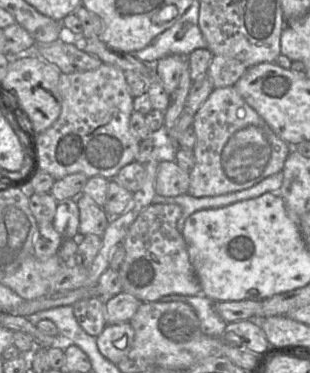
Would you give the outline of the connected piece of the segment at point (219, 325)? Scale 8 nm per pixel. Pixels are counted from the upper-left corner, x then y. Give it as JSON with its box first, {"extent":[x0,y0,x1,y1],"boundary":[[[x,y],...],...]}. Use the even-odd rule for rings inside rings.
{"extent":[159,293,228,338],"boundary":[[[201,293],[194,296],[170,294],[161,297],[159,301],[182,301],[190,304],[199,317],[202,331],[209,336],[221,338],[228,324],[215,311],[215,302]]]}

